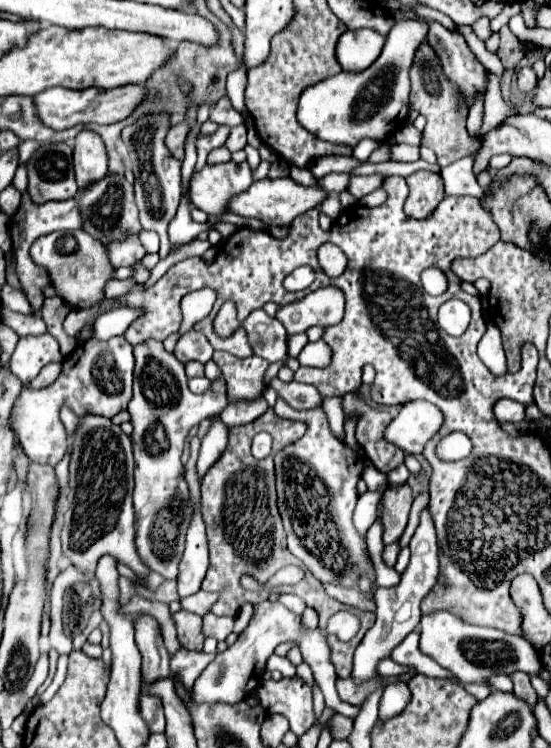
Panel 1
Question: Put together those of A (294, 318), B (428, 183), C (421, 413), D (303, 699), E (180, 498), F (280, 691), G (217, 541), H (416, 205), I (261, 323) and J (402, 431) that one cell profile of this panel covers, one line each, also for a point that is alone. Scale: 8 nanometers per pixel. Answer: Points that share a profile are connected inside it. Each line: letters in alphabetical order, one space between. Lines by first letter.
A
B H
C J
D F
E
G
I

